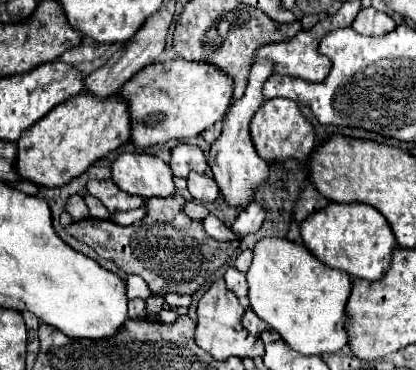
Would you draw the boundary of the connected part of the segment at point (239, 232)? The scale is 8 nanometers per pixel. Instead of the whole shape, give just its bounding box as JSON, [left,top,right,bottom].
[231,204,265,238]

